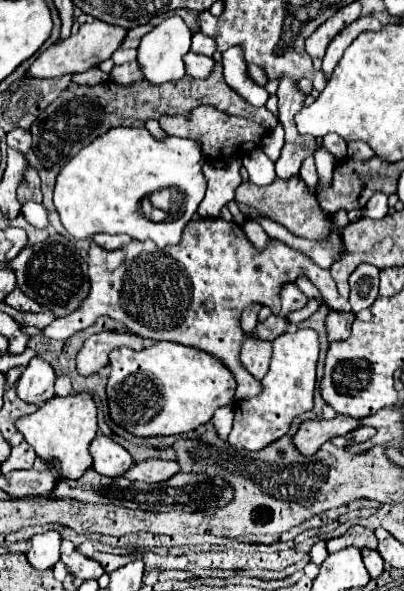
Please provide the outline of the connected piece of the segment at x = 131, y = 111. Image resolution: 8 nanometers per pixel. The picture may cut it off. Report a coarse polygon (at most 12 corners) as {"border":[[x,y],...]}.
{"border":[[207,79],[121,87],[71,83],[31,125],[27,161],[43,207],[75,153],[113,127],[145,127],[213,105],[271,131],[225,85]]}

